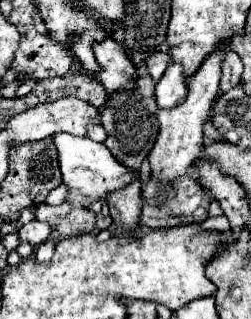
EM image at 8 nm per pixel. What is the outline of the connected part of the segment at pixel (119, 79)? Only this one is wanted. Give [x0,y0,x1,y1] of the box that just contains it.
[93,39,135,93]

